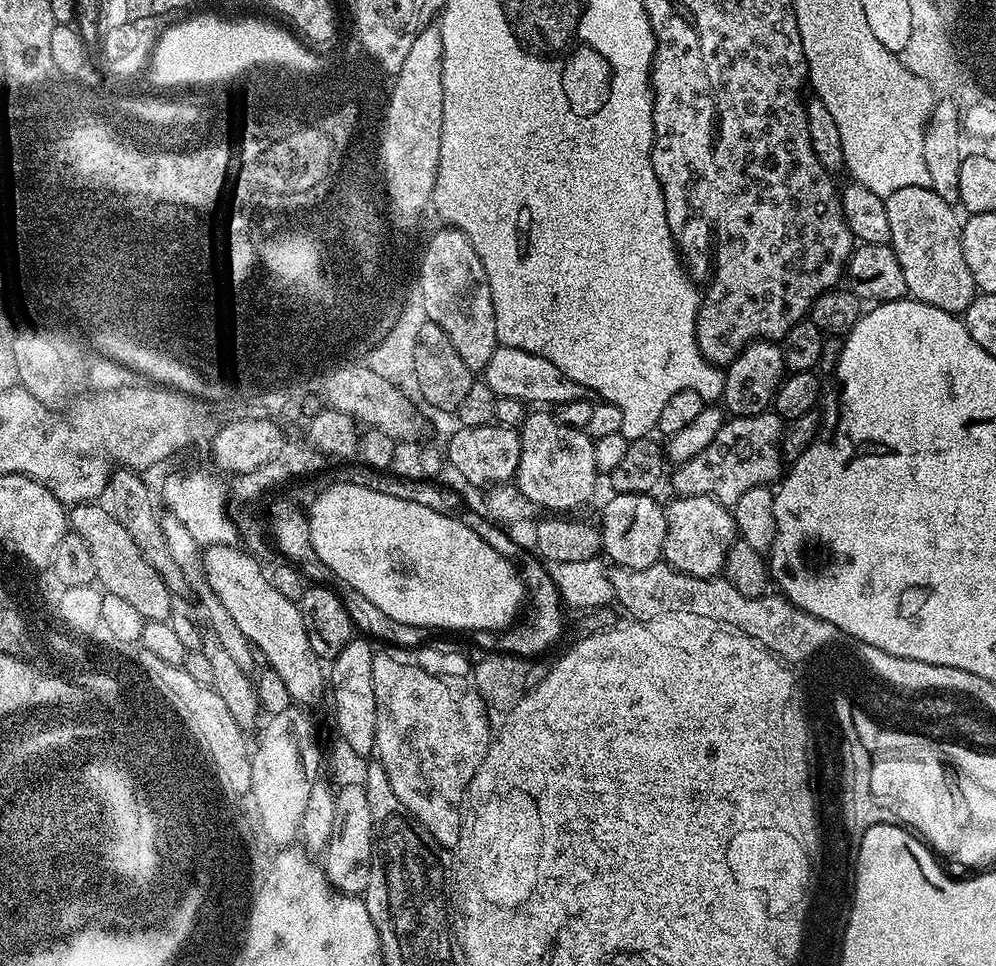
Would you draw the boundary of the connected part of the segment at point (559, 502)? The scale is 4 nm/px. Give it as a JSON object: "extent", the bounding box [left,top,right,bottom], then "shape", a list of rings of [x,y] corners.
{"extent":[514,410,596,514],"shape":[[[532,410],[524,417],[523,424],[519,429],[522,450],[520,451],[520,461],[518,470],[514,477],[514,483],[530,502],[534,502],[537,509],[547,511],[552,514],[572,514],[575,508],[580,508],[596,492],[596,445],[587,431],[574,426],[566,426],[556,419],[555,415],[548,410]]]}

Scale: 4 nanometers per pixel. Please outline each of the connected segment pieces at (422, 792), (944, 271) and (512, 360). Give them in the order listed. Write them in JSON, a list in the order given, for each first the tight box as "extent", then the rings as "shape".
[{"extent":[373,646,494,850],"shape":[[[384,646],[373,651],[374,702],[378,702],[375,755],[382,770],[386,770],[386,778],[390,778],[390,787],[398,802],[430,830],[442,847],[452,850],[464,825],[462,805],[468,787],[478,766],[482,766],[482,758],[486,758],[488,745],[494,739],[494,728],[484,724],[490,712],[476,688],[478,676],[473,661],[468,661],[460,652],[443,652],[440,648],[430,647]]]},{"extent":[884,186,978,314],"shape":[[[902,186],[902,190],[894,190],[894,194],[885,199],[884,205],[886,215],[890,217],[890,243],[902,266],[908,296],[930,306],[938,306],[938,310],[963,314],[970,302],[974,302],[978,289],[974,282],[974,274],[970,274],[970,266],[966,266],[966,254],[962,250],[962,220],[961,217],[956,217],[956,208],[942,199],[932,187],[922,186]]]},{"extent":[482,346,586,406],"shape":[[[497,346],[494,354],[490,354],[490,362],[484,367],[482,379],[498,398],[518,398],[528,406],[555,406],[583,400],[586,396],[586,389],[578,382],[566,378],[562,370],[554,366],[554,362],[546,362],[546,358],[538,354],[517,348]]]}]

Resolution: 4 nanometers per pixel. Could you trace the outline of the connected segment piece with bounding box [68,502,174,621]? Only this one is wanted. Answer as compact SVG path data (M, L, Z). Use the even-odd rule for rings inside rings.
M103 503L71 505L68 522L71 531L77 532L86 542L86 547L90 550L90 558L94 558L95 583L104 592L118 594L118 598L133 604L138 614L144 616L145 621L167 620L171 616L174 593L166 586L166 582L162 582L158 570L154 570L154 566L146 562L130 530L122 527L122 522L118 522L118 518L114 518Z

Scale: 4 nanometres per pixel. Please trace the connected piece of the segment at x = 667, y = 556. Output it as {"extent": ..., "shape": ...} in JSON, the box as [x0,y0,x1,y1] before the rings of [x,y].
{"extent":[663,496,738,580],"shape":[[[676,496],[667,501],[664,517],[666,538],[663,559],[667,564],[703,580],[719,577],[724,570],[726,554],[738,539],[735,515],[709,496]]]}

